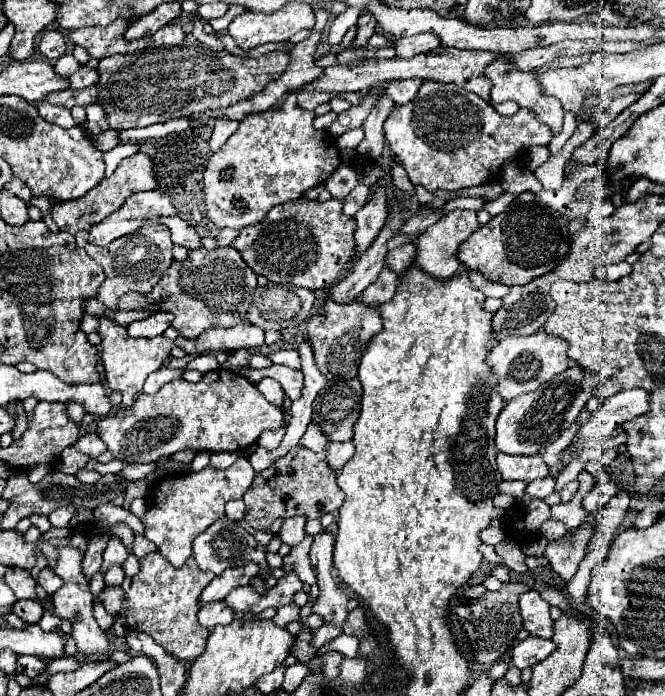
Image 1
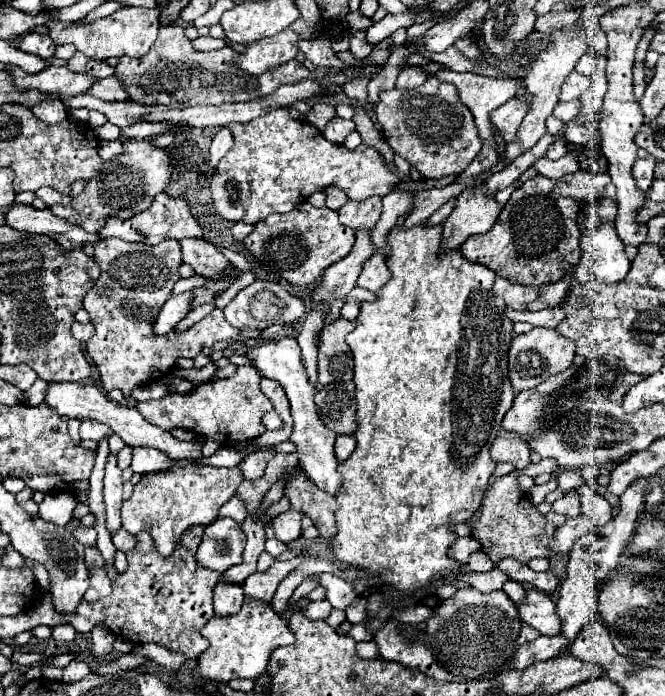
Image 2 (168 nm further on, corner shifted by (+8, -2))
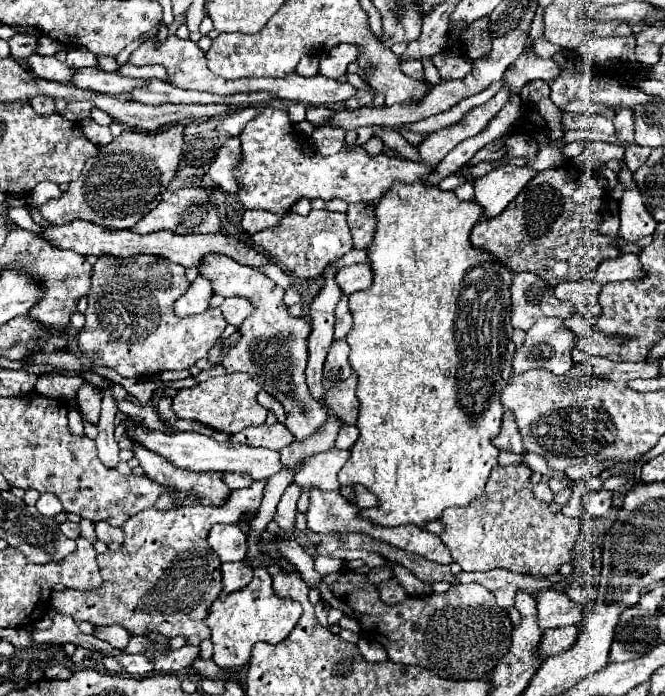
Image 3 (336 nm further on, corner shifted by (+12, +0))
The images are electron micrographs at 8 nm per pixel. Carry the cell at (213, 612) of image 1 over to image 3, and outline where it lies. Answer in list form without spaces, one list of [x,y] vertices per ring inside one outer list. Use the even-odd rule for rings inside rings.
[[[222,563],[222,575],[224,575],[224,593],[238,591],[246,587],[252,581],[252,567],[242,563]]]

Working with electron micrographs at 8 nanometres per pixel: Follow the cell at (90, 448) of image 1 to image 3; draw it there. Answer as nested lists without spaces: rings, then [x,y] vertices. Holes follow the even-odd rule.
[[[84,381],[82,387],[78,389],[78,401],[80,401],[84,415],[96,425],[98,417],[100,417],[100,395],[96,391],[96,385]]]

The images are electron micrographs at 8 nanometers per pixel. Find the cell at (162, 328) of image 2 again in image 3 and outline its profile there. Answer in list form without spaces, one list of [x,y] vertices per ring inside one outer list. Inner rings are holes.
[[[198,277],[190,289],[186,291],[186,295],[182,295],[176,305],[174,311],[178,317],[188,317],[188,315],[196,315],[208,309],[208,301],[214,295],[212,291],[212,283],[206,277]]]

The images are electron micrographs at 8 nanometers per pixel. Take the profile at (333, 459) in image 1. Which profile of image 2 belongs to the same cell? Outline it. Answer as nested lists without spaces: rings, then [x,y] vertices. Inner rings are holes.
[[[338,435],[338,437],[336,437],[334,451],[336,451],[336,459],[338,459],[338,463],[346,461],[346,459],[352,455],[354,449],[356,449],[356,441],[354,441],[352,435]]]

